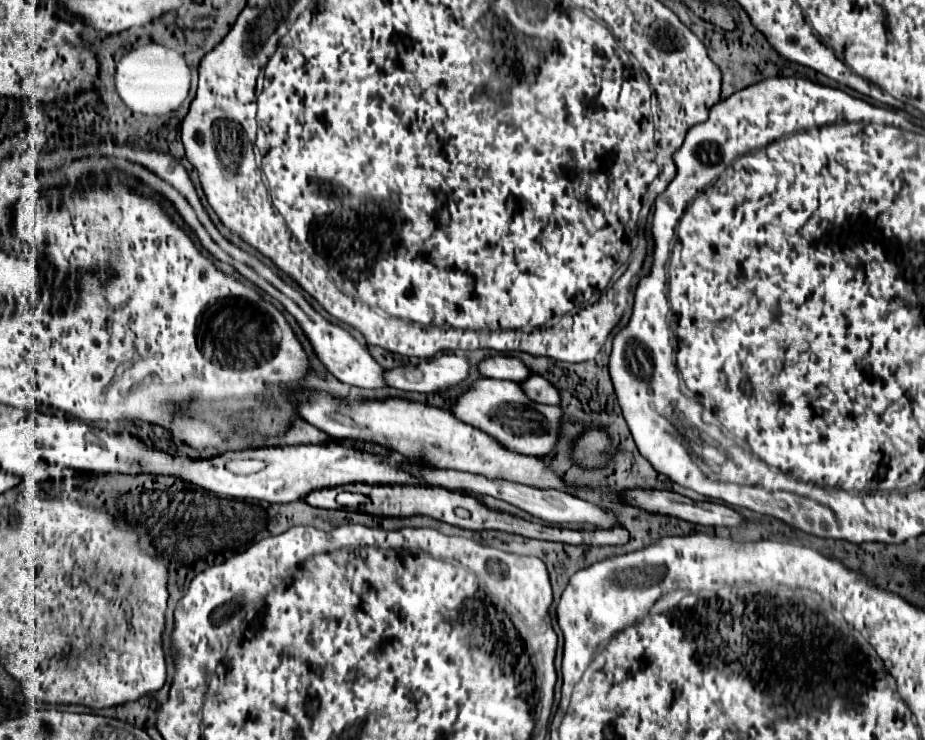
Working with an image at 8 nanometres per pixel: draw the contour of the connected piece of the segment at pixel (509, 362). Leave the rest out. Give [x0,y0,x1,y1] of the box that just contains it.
[478,356,530,382]

